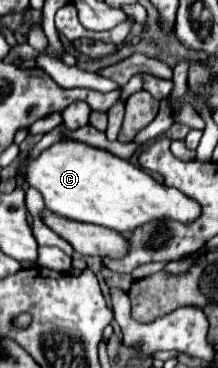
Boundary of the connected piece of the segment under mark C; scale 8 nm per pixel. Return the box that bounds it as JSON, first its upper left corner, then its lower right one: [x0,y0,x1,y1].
[20,142,200,232]

